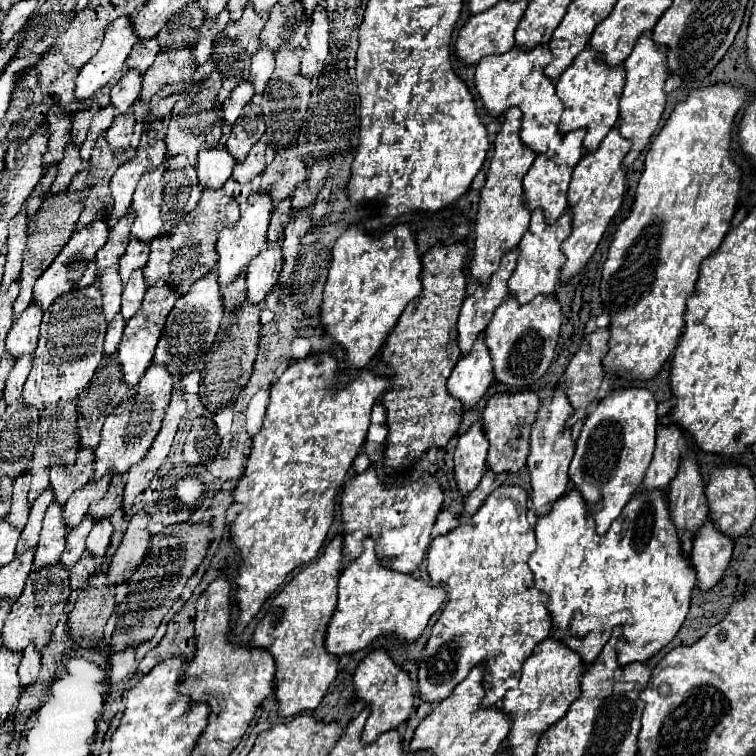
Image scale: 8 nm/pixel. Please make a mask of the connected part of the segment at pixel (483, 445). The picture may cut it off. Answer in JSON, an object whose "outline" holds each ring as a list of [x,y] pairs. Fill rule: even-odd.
{"outline":[[[475,422],[463,436],[459,436],[455,448],[455,482],[463,496],[473,492],[485,474],[489,442],[485,440],[481,422]]]}

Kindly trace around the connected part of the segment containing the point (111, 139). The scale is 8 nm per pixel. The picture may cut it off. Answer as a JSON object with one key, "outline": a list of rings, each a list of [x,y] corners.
{"outline":[[[133,108],[125,116],[115,116],[111,128],[107,130],[107,142],[113,150],[123,150],[129,148],[131,136],[133,136],[133,126],[135,126],[135,116]]]}

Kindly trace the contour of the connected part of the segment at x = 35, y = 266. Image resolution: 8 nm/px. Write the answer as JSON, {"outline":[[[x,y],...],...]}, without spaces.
{"outline":[[[89,188],[77,200],[69,200],[63,194],[49,196],[41,204],[41,208],[35,212],[35,216],[29,220],[29,238],[27,238],[27,248],[25,248],[25,254],[23,254],[23,270],[21,270],[21,278],[19,278],[21,280],[21,292],[19,292],[15,306],[13,306],[15,318],[19,318],[21,312],[31,304],[35,280],[57,258],[57,252],[61,252],[61,248],[69,242],[69,236],[73,236],[75,224],[81,216],[81,210],[83,210],[83,204],[85,204],[85,198],[87,198],[87,192],[89,192]]]}

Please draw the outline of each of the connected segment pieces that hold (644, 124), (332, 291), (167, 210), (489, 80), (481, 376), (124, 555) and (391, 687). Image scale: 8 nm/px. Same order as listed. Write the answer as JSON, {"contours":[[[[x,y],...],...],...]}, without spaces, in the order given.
{"contours":[[[[649,34],[641,36],[629,54],[629,58],[623,64],[625,68],[625,88],[621,96],[621,116],[619,116],[619,132],[623,138],[631,140],[631,152],[623,160],[623,168],[629,168],[637,156],[643,152],[643,148],[649,144],[653,132],[659,126],[663,108],[665,108],[665,92],[663,84],[669,76],[667,64],[665,64],[665,52],[655,46]]],[[[349,226],[349,230],[339,236],[339,240],[333,246],[333,260],[323,290],[321,324],[323,330],[335,340],[335,344],[339,344],[345,350],[347,370],[363,368],[379,352],[389,332],[393,332],[405,306],[421,294],[419,274],[421,274],[421,256],[417,254],[417,244],[413,240],[409,226],[395,226],[391,232],[385,232],[379,238],[365,234],[357,226]]],[[[181,154],[165,158],[165,164],[145,172],[145,176],[141,176],[137,184],[131,204],[131,208],[137,212],[137,218],[131,228],[131,236],[143,242],[151,242],[157,236],[169,234],[173,224],[183,220],[197,206],[199,198],[201,198],[201,186],[197,180],[195,164],[189,164],[187,156]]],[[[537,46],[529,52],[513,48],[499,56],[485,56],[475,70],[475,88],[481,96],[483,108],[493,116],[501,116],[507,112],[509,106],[517,106],[523,112],[519,130],[521,142],[529,146],[535,154],[555,156],[563,138],[557,130],[563,106],[555,94],[555,84],[543,74],[549,60],[551,52],[547,46]]],[[[481,334],[473,350],[455,364],[447,380],[447,390],[455,400],[463,404],[463,408],[475,408],[475,404],[483,398],[483,394],[491,384],[493,384],[493,366]]],[[[139,510],[133,514],[133,518],[129,520],[127,532],[111,560],[109,572],[107,572],[107,580],[109,582],[123,582],[125,578],[133,576],[133,572],[137,570],[137,566],[141,564],[147,548],[149,548],[149,516],[145,510]]],[[[375,650],[371,652],[355,670],[353,676],[353,686],[355,686],[355,696],[369,706],[369,718],[365,724],[365,730],[361,734],[363,744],[371,744],[377,740],[383,732],[399,728],[413,712],[413,682],[409,676],[393,664],[389,654],[385,650]]]]}

